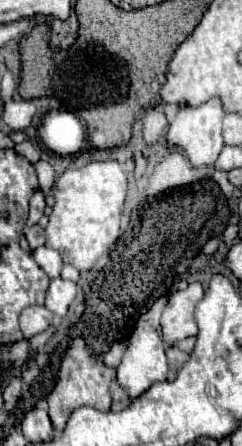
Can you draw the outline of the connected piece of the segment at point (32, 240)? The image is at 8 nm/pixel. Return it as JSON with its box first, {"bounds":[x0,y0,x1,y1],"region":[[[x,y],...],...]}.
{"bounds":[25,225,45,249],"region":[[[33,225],[33,227],[25,229],[25,237],[27,237],[31,249],[37,249],[37,247],[41,247],[45,243],[45,231],[39,225]]]}

